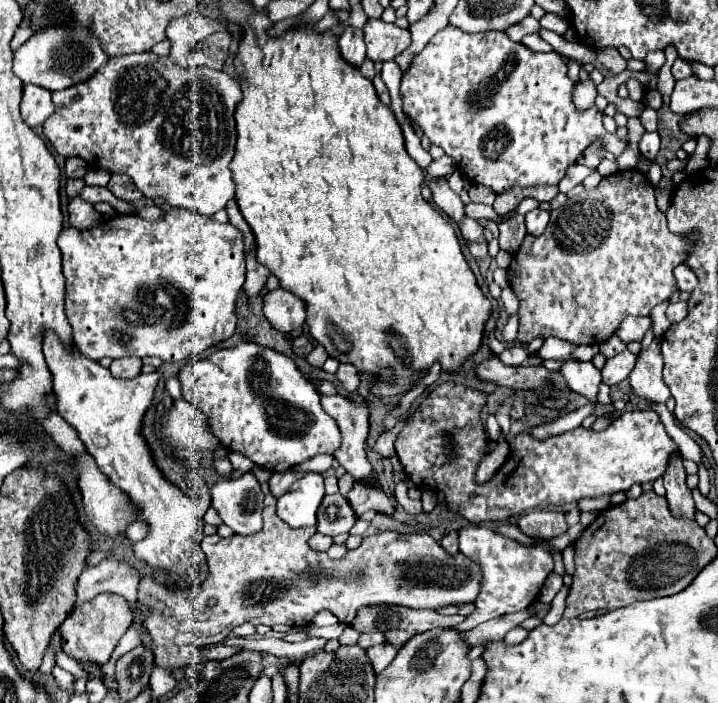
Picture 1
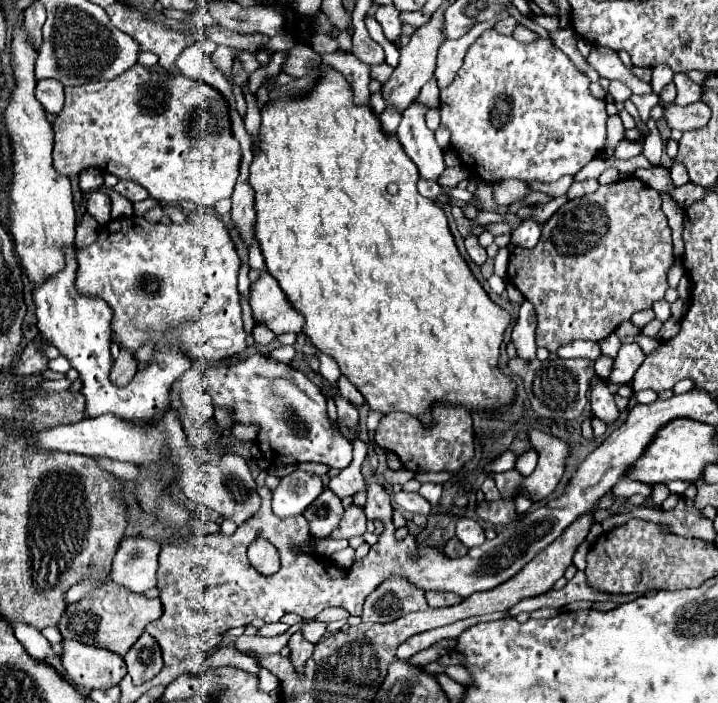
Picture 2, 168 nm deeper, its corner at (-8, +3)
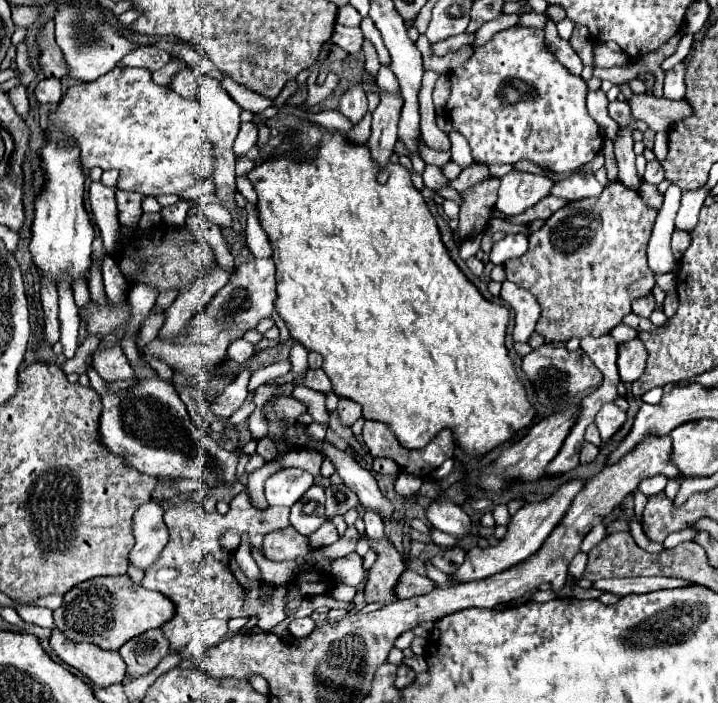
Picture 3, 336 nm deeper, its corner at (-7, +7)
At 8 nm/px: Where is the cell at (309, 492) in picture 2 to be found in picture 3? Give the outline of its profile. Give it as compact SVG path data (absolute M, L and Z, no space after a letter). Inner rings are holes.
M280 469L264 483L264 495L270 505L292 507L310 487L314 477L304 469Z

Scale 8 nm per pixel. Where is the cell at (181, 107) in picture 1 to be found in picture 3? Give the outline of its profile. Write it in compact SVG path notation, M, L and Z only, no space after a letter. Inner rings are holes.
M124 67L112 69L96 81L74 85L64 95L58 109L50 115L46 135L52 139L70 137L80 145L80 163L84 169L102 167L118 169L118 189L136 191L140 195L178 195L180 191L200 183L204 177L212 175L212 147L204 137L204 107L196 99L184 99L168 87L160 87L152 81L148 69Z

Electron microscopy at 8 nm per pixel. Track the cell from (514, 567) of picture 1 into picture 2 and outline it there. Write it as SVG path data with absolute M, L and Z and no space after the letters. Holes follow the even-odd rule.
M459 519L459 523L457 523L457 539L469 549L479 547L481 543L485 543L485 531L475 519Z

